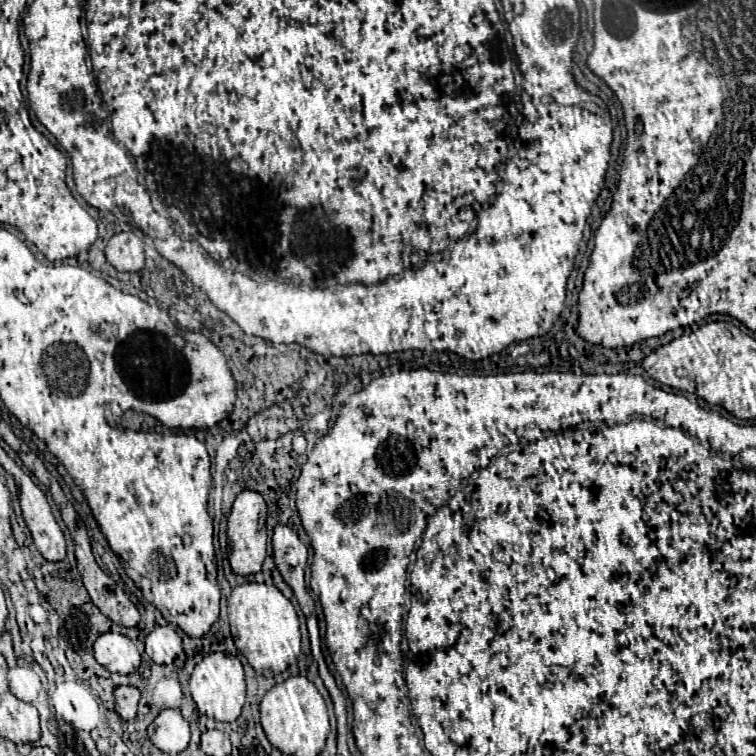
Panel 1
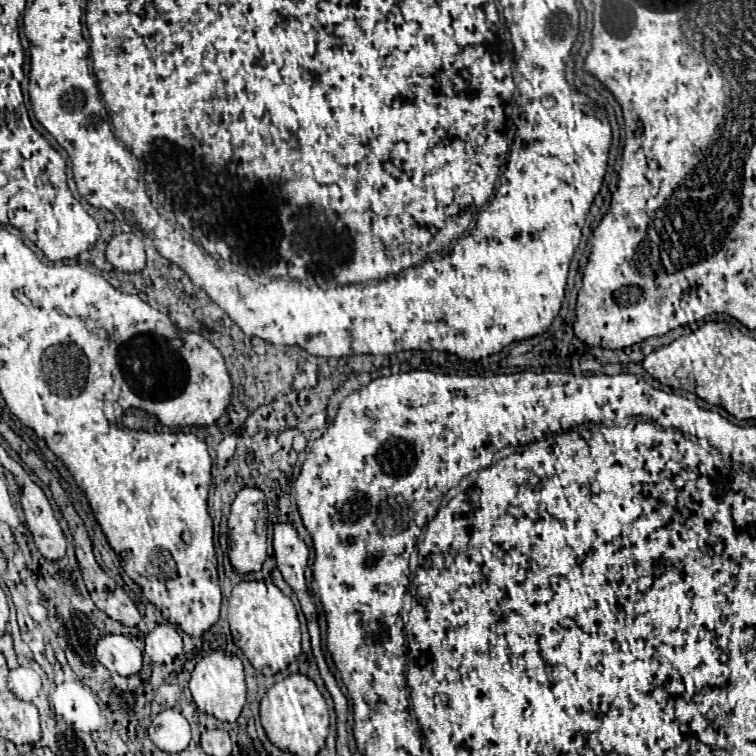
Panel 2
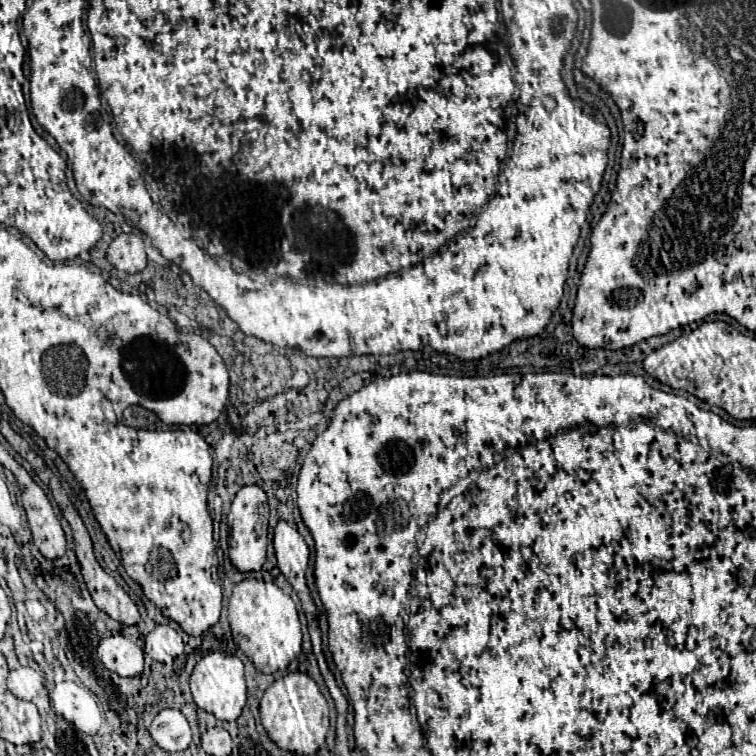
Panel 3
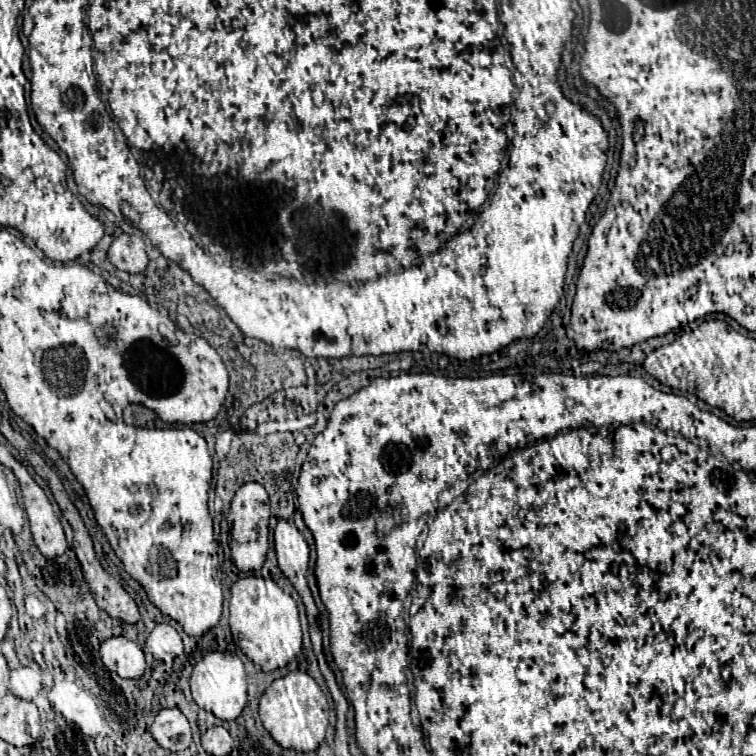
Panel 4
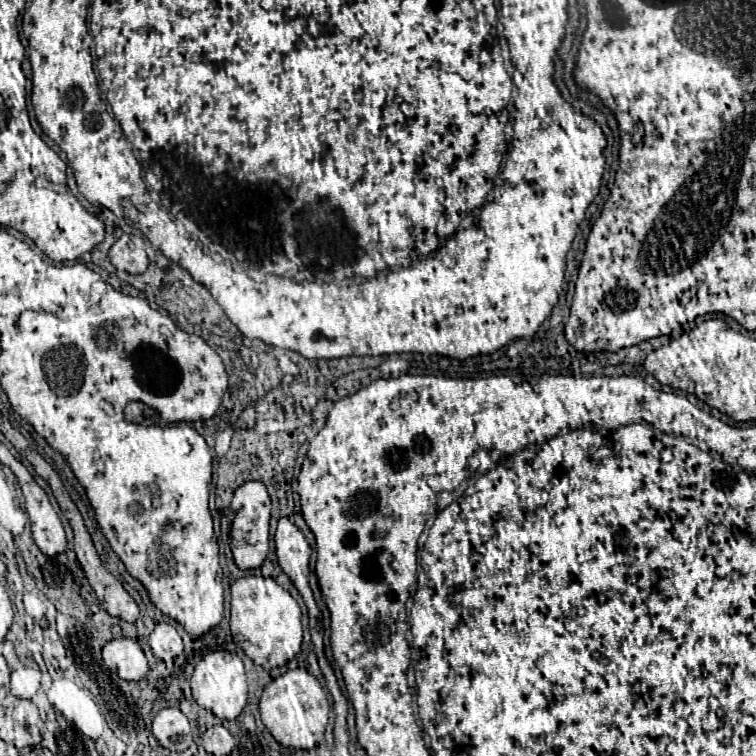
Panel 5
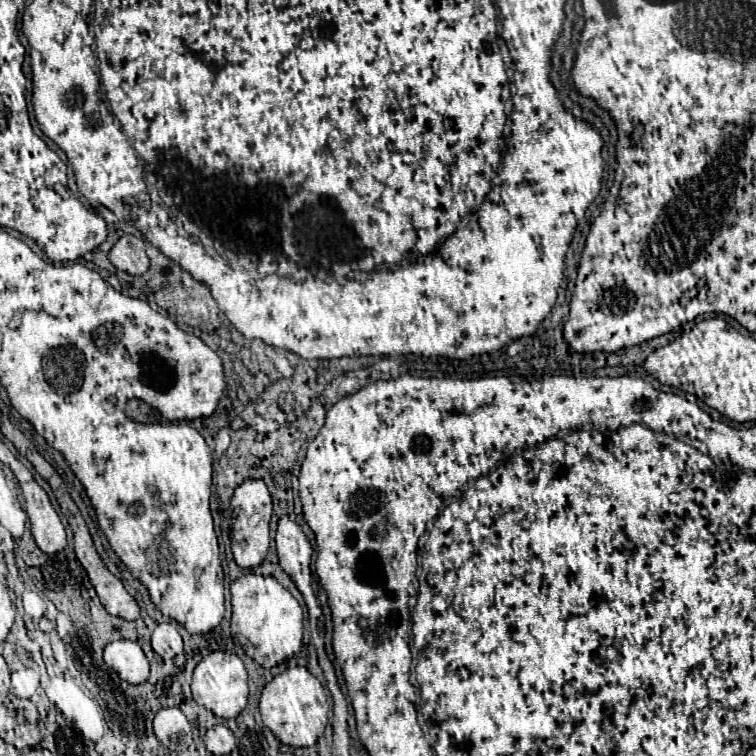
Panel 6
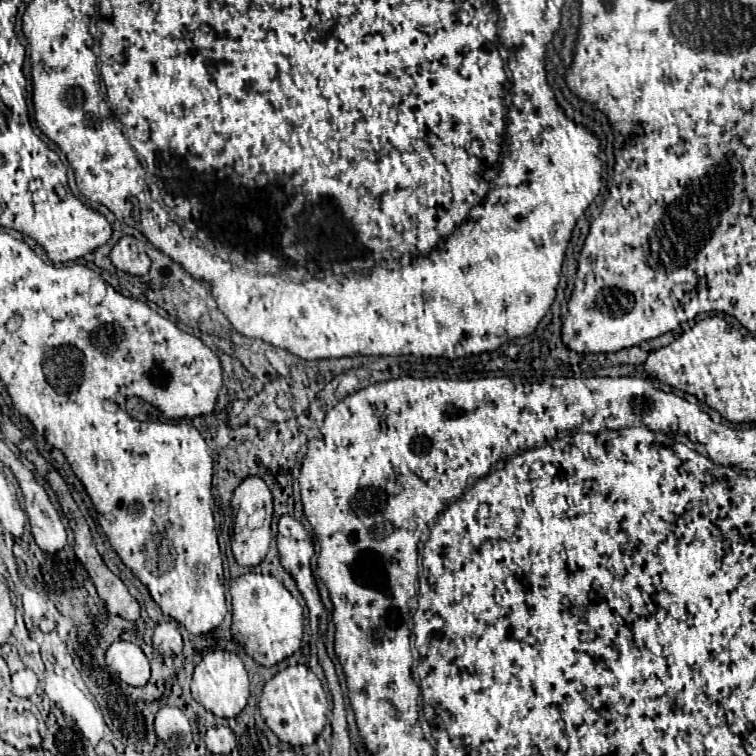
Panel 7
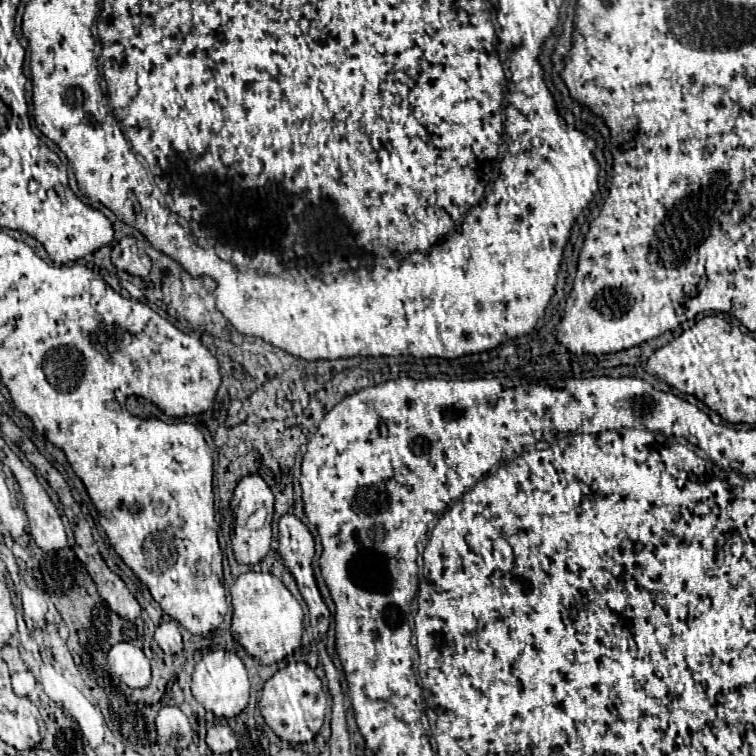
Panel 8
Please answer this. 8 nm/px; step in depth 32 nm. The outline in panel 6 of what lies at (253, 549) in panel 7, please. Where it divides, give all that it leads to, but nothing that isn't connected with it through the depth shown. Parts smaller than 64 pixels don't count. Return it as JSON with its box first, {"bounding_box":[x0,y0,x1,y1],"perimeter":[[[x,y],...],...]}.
{"bounding_box":[232,480,272,568],"perimeter":[[[244,480],[232,496],[236,518],[232,524],[232,554],[238,566],[256,568],[268,554],[270,546],[270,516],[272,516],[272,496],[262,480]]]}

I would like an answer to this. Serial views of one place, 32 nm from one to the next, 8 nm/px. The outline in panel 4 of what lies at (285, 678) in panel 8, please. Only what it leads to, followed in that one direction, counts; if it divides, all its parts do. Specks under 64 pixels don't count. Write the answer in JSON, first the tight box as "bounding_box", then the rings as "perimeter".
{"bounding_box":[260,670,330,752],"perimeter":[[[294,670],[274,680],[260,698],[260,720],[264,728],[282,748],[292,748],[300,752],[316,750],[324,742],[324,734],[328,728],[328,712],[330,706],[322,688],[304,670]]]}

